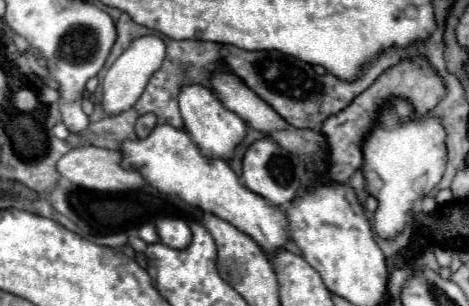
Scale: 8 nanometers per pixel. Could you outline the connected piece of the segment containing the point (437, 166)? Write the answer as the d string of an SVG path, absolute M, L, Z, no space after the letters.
M395 100L395 108L383 108L379 124L375 124L371 136L367 136L363 144L363 158L365 188L379 200L373 228L385 240L395 238L411 220L411 214L407 212L411 212L415 204L439 184L445 172L447 150L441 120L411 120L411 108L407 108L407 100Z

